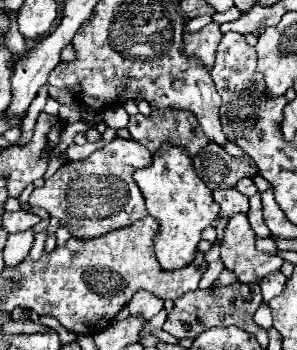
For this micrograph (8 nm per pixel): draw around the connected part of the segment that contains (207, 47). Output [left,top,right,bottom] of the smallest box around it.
[184,22,222,68]

